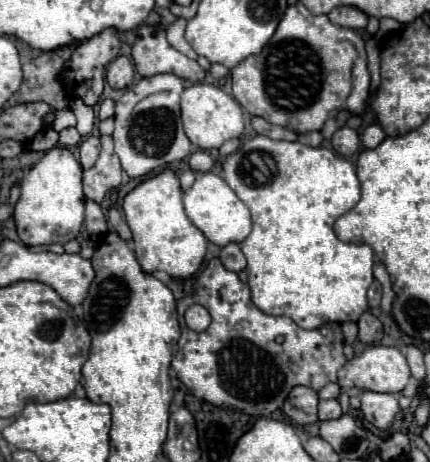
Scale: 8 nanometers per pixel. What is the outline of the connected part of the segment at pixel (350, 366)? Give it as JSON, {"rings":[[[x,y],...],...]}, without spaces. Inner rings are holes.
{"rings":[[[370,346],[360,356],[348,360],[338,372],[342,388],[360,388],[372,392],[402,392],[410,380],[406,356],[398,348]]]}

